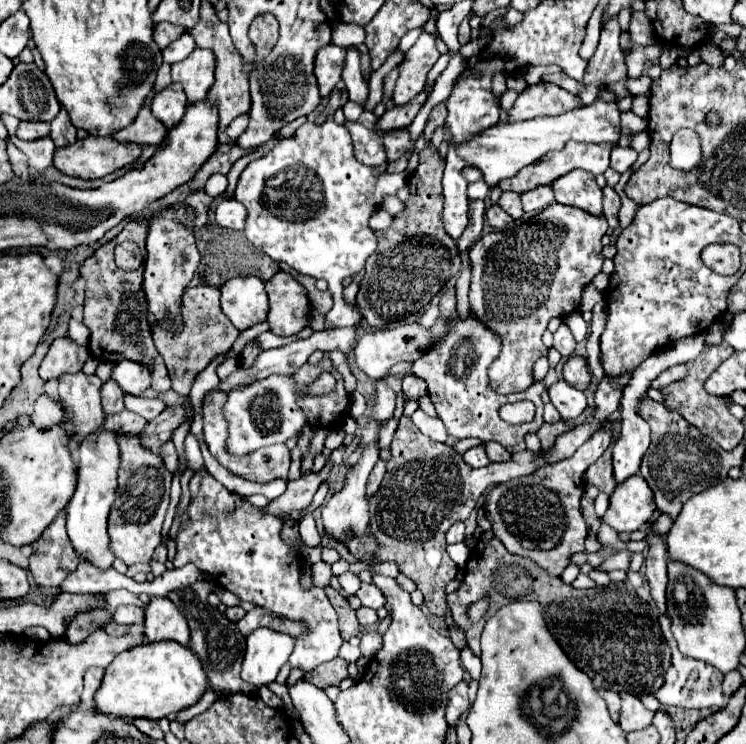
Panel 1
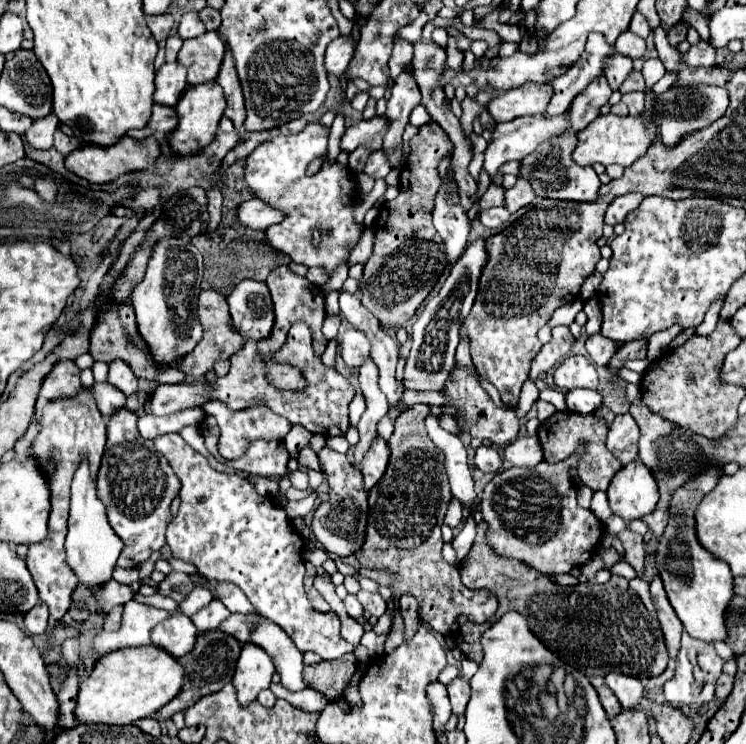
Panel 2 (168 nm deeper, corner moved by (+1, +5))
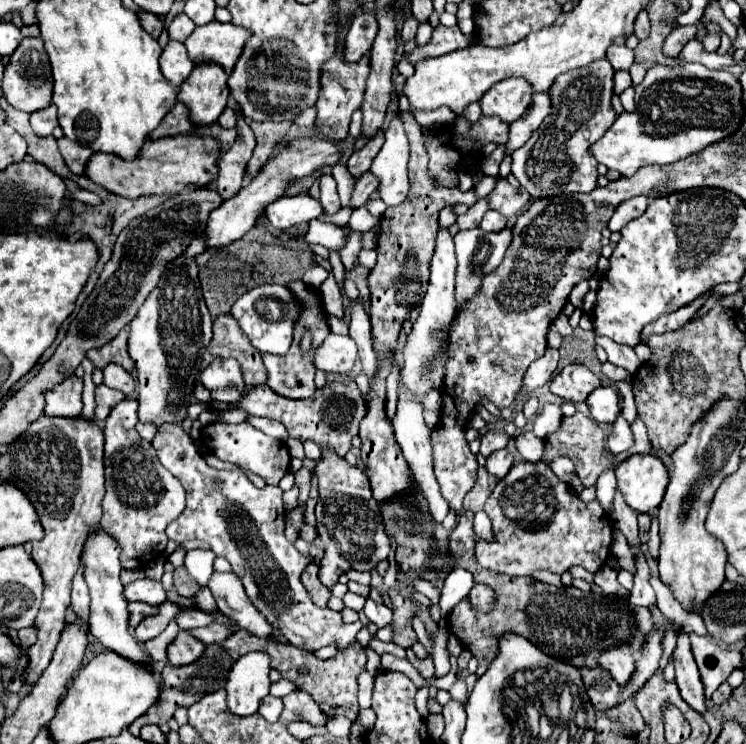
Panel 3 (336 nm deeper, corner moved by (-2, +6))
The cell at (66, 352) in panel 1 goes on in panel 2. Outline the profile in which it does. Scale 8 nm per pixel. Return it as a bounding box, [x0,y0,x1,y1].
[41,361,81,401]

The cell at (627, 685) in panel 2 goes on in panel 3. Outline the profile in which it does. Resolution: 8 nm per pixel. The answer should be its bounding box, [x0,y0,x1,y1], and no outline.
[598,646,636,686]

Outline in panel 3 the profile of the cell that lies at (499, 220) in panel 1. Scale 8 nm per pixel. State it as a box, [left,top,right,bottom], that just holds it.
[480,210,508,232]

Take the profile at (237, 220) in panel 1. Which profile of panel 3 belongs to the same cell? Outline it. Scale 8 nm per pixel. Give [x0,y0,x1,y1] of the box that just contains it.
[264,194,322,230]

